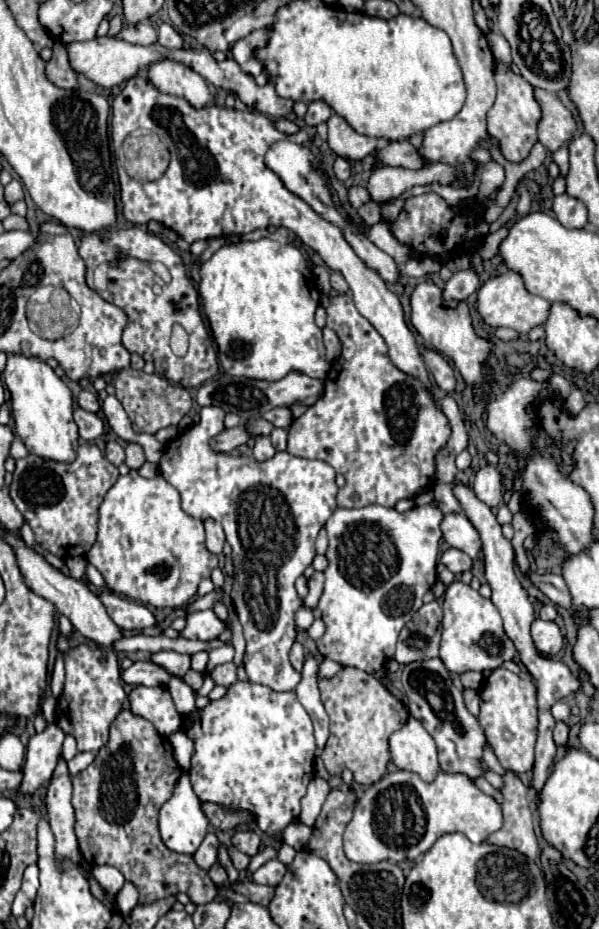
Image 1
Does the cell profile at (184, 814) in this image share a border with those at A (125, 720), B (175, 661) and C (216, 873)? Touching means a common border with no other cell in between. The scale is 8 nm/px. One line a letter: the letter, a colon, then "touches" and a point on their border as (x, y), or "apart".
A: touches (158, 824)
B: apart
C: apart

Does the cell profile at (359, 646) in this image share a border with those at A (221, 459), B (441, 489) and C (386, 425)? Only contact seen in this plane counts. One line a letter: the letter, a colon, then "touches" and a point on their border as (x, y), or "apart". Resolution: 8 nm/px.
A: touches (329, 517)
B: touches (438, 507)
C: touches (366, 506)

